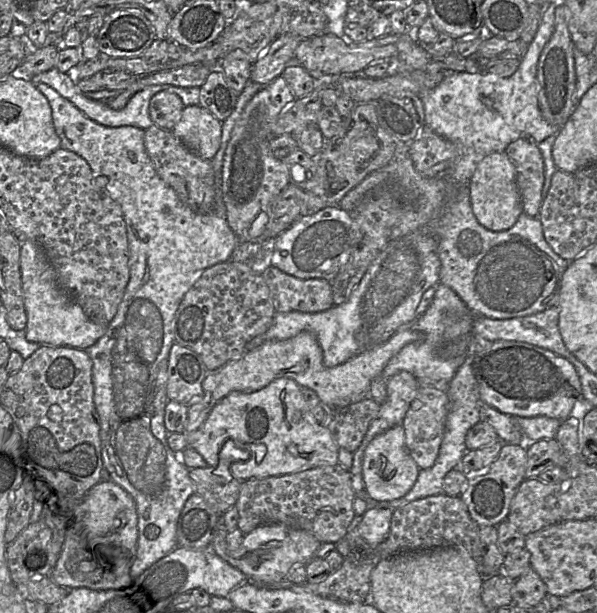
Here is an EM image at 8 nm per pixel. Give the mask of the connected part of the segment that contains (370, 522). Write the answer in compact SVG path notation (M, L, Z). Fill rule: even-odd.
M368 508L357 527L359 536L375 549L387 538L392 515L392 509Z

